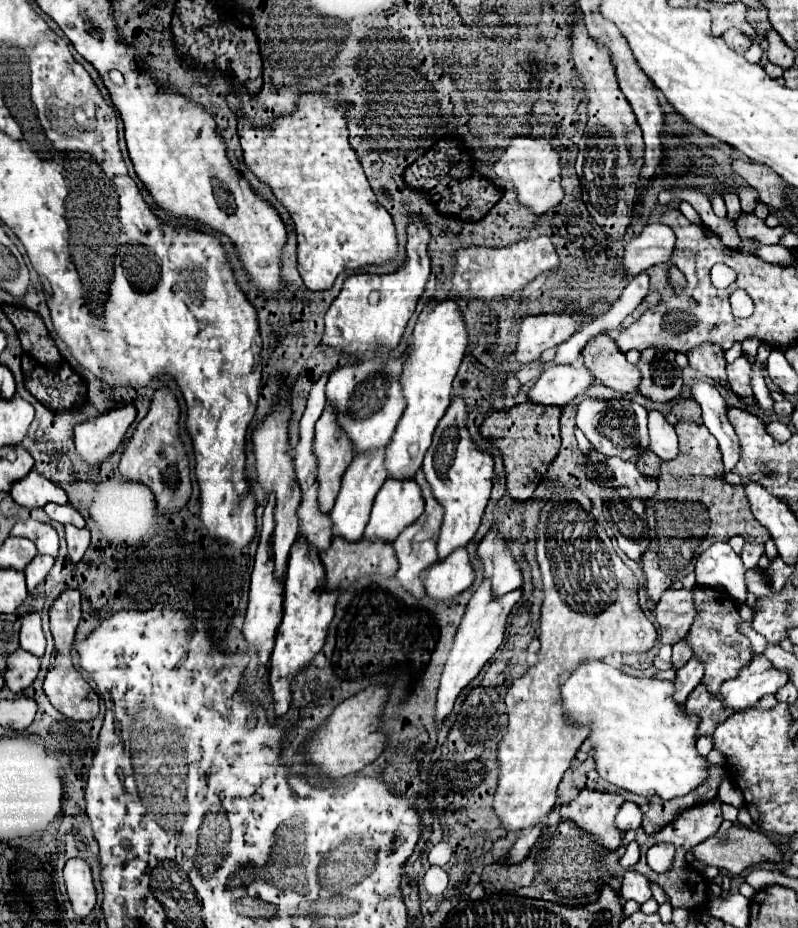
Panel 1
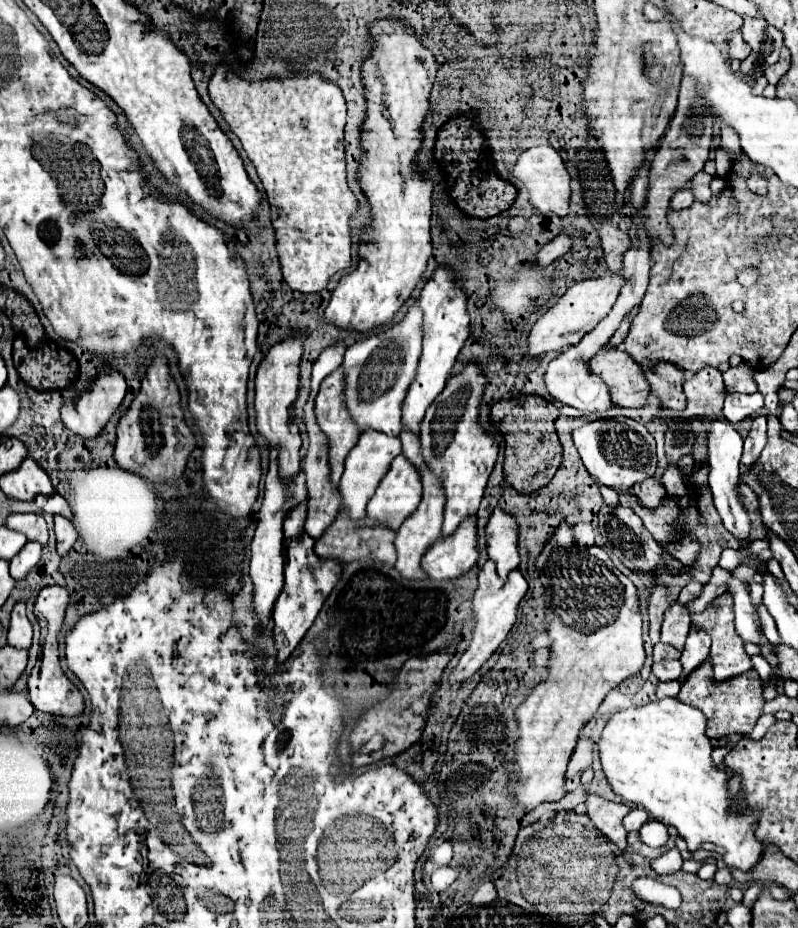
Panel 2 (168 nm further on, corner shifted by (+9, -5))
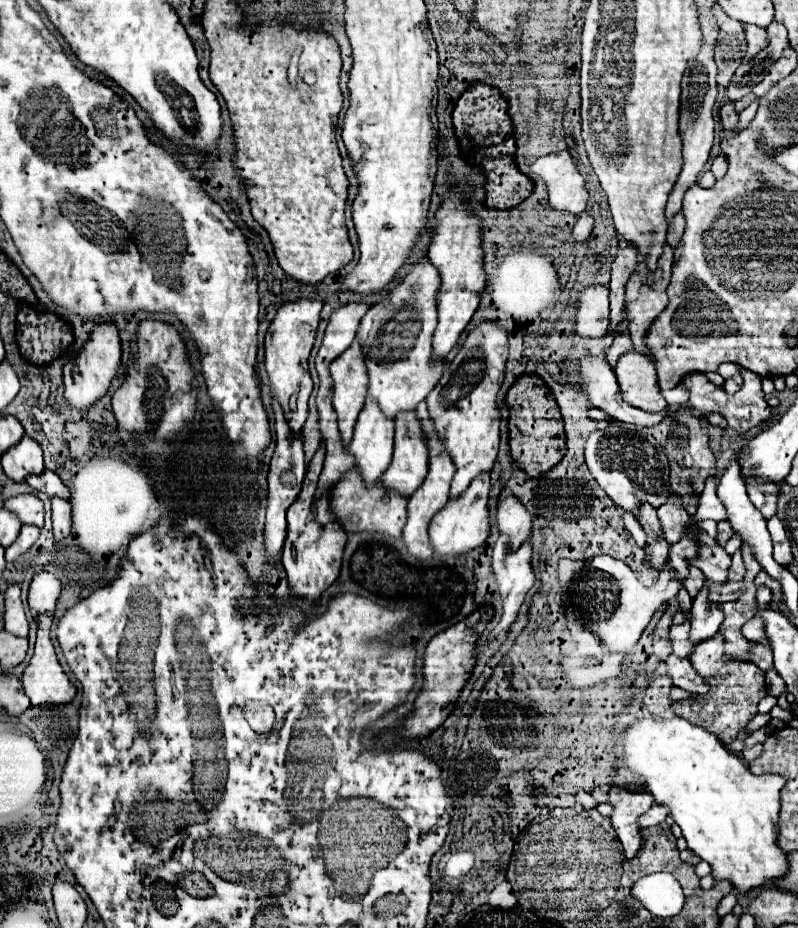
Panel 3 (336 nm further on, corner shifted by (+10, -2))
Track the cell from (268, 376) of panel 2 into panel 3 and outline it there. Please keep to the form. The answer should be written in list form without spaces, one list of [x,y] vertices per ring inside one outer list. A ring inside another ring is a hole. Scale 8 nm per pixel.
[[[296,300],[282,306],[266,332],[264,342],[264,364],[270,380],[270,394],[282,406],[284,418],[288,420],[294,436],[300,436],[300,430],[308,416],[308,398],[312,392],[312,378],[308,374],[308,356],[314,346],[316,328],[320,322],[320,300]]]

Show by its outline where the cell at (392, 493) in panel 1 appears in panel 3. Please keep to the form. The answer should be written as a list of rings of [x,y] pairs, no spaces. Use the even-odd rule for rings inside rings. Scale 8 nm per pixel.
[[[414,412],[400,414],[400,418],[394,422],[394,458],[388,470],[382,474],[380,482],[388,492],[410,498],[426,478],[428,452],[424,446],[424,436],[420,434],[420,426],[416,426]]]

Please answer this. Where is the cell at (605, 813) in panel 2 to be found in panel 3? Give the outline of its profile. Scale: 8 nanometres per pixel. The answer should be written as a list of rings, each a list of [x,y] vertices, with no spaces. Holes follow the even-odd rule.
[[[612,788],[608,792],[608,802],[614,808],[610,814],[612,828],[616,830],[616,836],[624,846],[626,858],[632,858],[642,844],[642,836],[640,836],[640,828],[636,826],[636,818],[654,804],[652,796],[644,794],[644,790]]]

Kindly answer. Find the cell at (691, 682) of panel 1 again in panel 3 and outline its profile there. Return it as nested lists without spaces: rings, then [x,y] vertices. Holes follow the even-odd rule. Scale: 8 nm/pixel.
[[[702,588],[698,592],[698,596],[692,602],[692,628],[690,628],[690,644],[698,646],[700,642],[706,642],[708,638],[712,638],[718,628],[720,622],[724,620],[720,614],[720,610],[716,610],[716,604],[708,602],[708,588]]]

